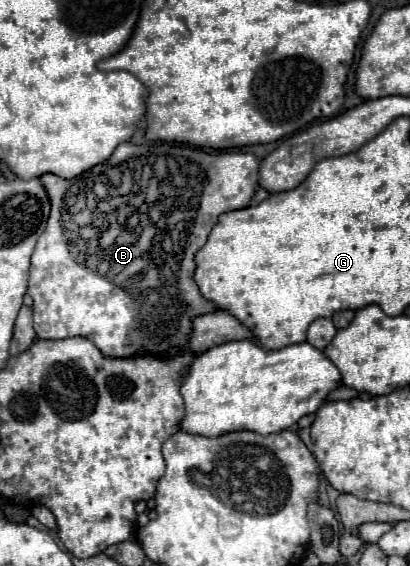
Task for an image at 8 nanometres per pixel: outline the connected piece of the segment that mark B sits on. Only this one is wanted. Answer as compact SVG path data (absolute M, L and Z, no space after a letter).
M123 143L105 163L75 179L43 175L41 181L51 199L51 215L31 257L27 291L33 297L37 337L53 341L83 337L109 359L137 355L167 359L171 349L183 355L193 333L191 321L217 309L201 295L193 279L195 253L205 245L219 215L251 205L259 189L259 165L259 157L241 151L205 153L203 149L173 143Z

